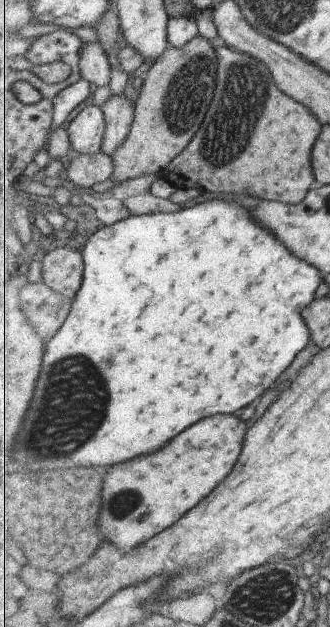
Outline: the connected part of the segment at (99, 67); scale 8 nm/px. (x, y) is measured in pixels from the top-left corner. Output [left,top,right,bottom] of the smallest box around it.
[80,42,112,86]

